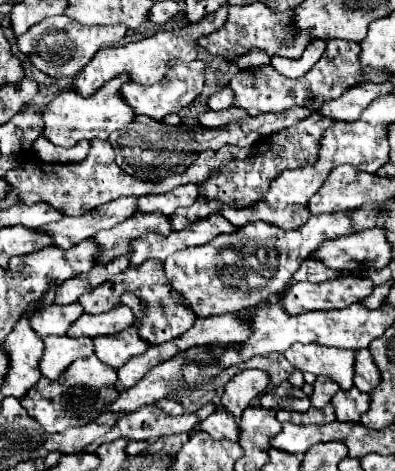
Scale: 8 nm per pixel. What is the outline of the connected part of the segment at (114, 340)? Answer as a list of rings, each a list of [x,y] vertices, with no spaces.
[[[136,326],[118,332],[116,336],[96,336],[94,338],[94,354],[108,366],[120,368],[132,356],[142,354],[148,350],[148,344],[140,340]]]

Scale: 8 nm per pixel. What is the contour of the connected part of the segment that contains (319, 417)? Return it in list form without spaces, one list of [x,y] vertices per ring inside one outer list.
[[[328,404],[326,408],[310,408],[308,412],[286,412],[280,410],[278,412],[278,420],[280,422],[292,422],[292,424],[330,424],[336,420],[334,416],[334,408],[332,404]]]

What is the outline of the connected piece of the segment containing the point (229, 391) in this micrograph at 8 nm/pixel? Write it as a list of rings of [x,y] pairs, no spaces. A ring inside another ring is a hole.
[[[242,370],[238,372],[226,386],[222,394],[222,406],[240,422],[244,408],[252,402],[252,398],[260,396],[268,386],[268,376],[262,370]]]

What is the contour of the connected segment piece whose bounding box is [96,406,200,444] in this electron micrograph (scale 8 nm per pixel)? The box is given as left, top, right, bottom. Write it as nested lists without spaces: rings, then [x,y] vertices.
[[[144,406],[134,414],[122,416],[112,428],[110,432],[106,432],[100,440],[96,440],[96,444],[102,442],[112,442],[118,438],[126,438],[126,440],[144,440],[144,442],[152,442],[156,438],[162,436],[170,436],[170,434],[180,434],[180,432],[188,432],[198,424],[198,416],[190,414],[190,416],[166,416],[164,412],[160,412],[156,406]]]

